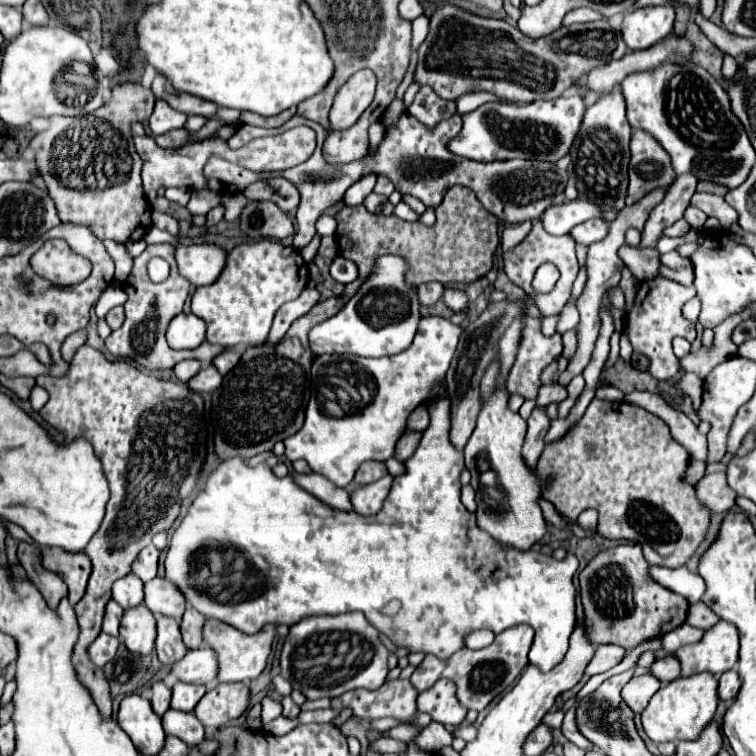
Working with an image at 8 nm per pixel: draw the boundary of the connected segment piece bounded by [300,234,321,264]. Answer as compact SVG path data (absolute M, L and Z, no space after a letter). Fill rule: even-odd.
M316 234L311 242L300 251L302 258L307 264L309 264L315 257L320 246L320 241L321 236L319 234Z

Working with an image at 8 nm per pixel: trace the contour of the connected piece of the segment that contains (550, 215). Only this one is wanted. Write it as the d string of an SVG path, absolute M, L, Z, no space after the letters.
M568 201L568 203L560 203L560 205L550 205L540 221L544 225L544 229L552 235L566 235L568 229L572 229L578 223L584 223L592 217L602 217L602 209L594 203L594 201Z

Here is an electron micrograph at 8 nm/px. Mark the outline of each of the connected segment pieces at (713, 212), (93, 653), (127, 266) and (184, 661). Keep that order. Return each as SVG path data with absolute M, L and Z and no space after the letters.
M696 193L692 197L692 205L704 211L708 217L716 217L722 223L722 229L730 229L730 225L738 219L738 213L720 195Z
M100 633L96 637L96 641L90 645L90 657L92 657L92 663L96 667L104 667L114 655L116 655L116 649L118 649L118 637L112 637L108 633Z
M104 241L104 245L106 245L108 253L110 253L110 255L114 255L114 279L118 283L124 283L131 273L133 258L128 255L125 244L116 243L116 241Z
M188 649L188 653L172 665L172 675L176 675L184 683L212 685L218 675L218 661L212 649Z

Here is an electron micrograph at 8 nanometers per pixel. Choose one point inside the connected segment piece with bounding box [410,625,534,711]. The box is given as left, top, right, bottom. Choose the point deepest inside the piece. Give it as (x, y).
(480, 675)

